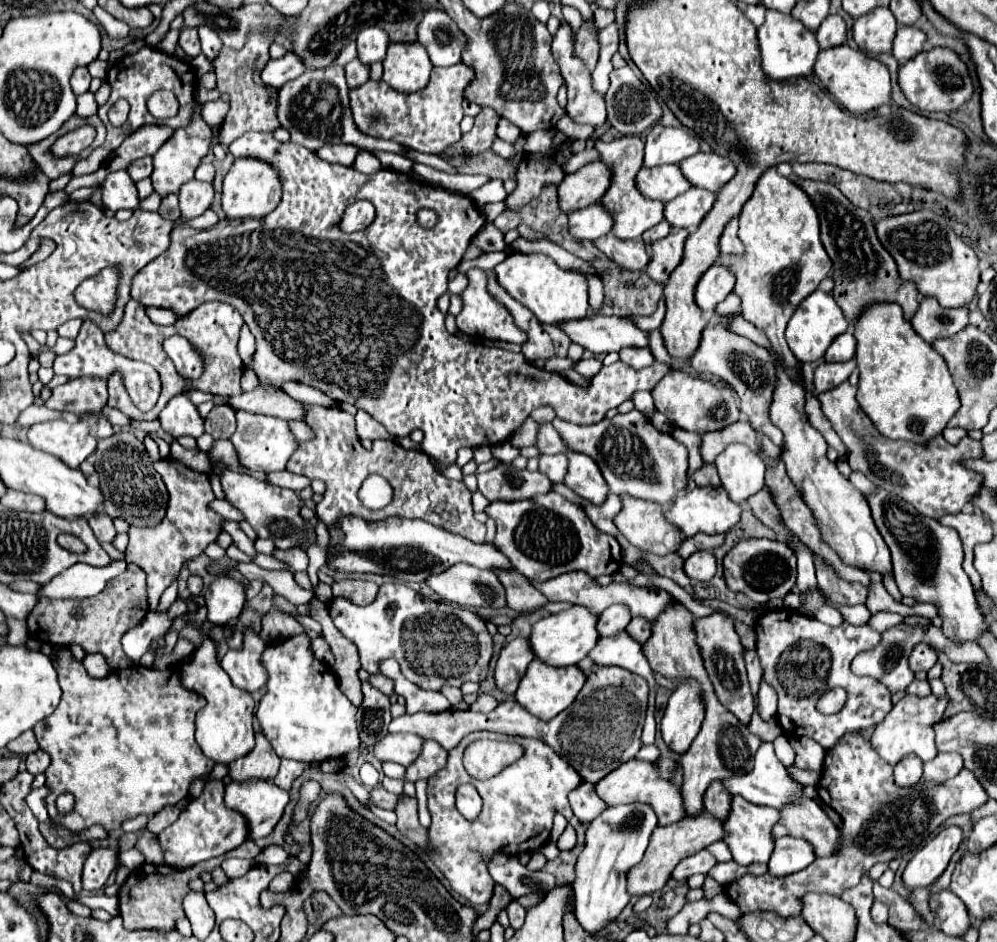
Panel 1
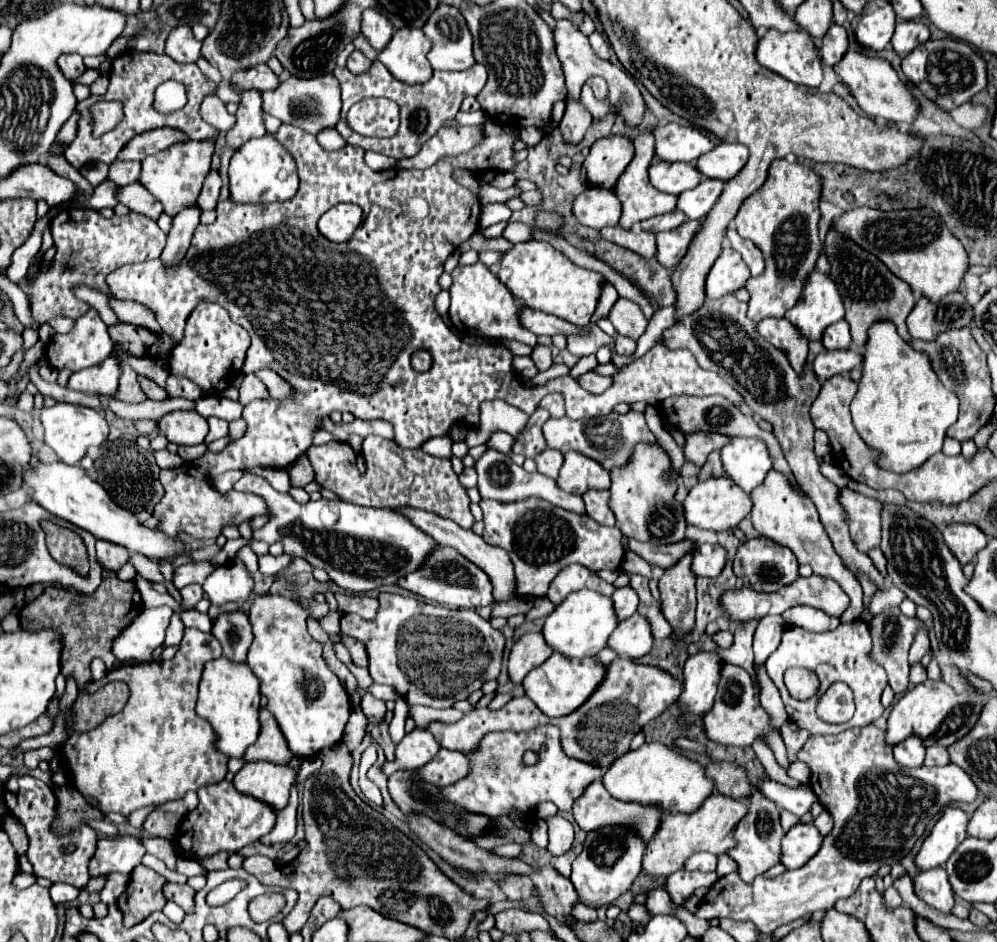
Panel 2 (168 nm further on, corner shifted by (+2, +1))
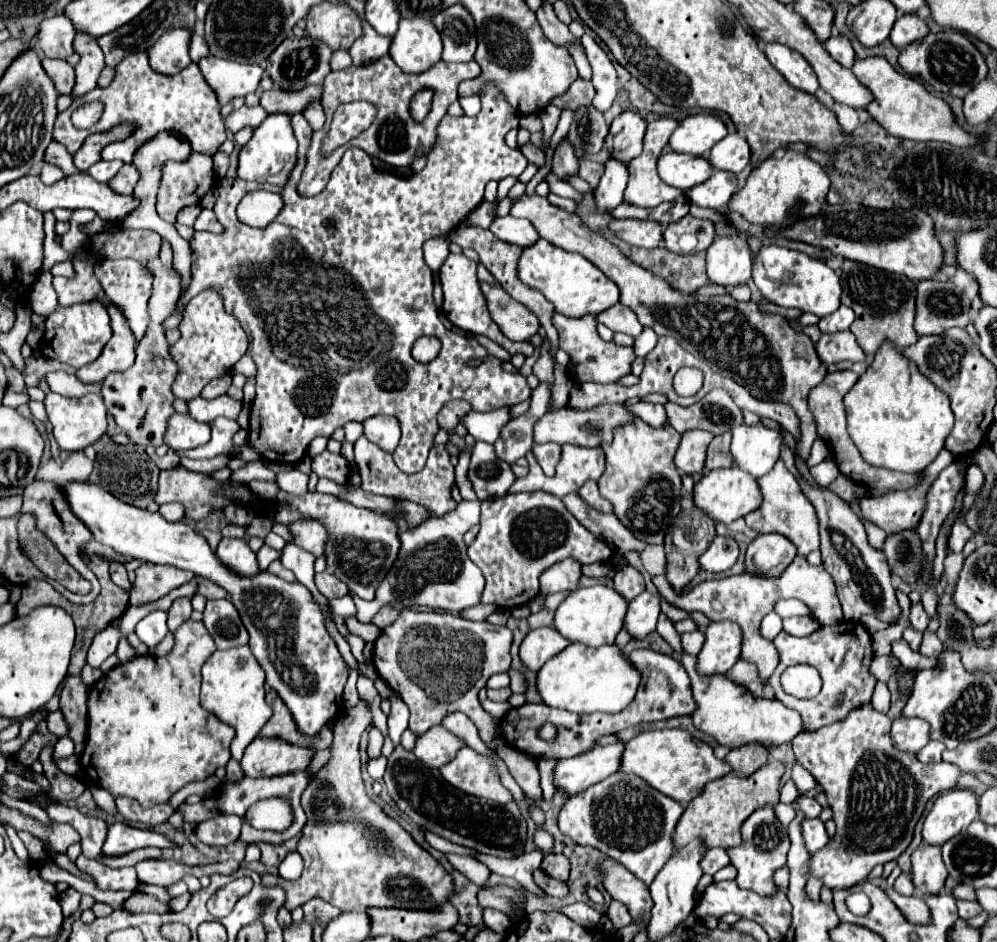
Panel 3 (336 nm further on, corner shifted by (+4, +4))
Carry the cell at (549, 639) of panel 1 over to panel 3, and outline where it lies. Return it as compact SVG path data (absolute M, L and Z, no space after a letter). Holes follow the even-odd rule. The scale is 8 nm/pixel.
M581 587L571 591L567 599L557 607L553 627L571 643L581 643L585 647L613 645L617 633L623 627L623 617L627 611L627 601L621 595L613 593L613 587Z

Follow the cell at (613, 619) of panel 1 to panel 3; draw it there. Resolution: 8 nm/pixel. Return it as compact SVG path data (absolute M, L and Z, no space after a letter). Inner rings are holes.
M631 565L625 569L619 569L613 577L613 589L623 595L627 601L633 601L639 593L645 591L645 581L637 569Z

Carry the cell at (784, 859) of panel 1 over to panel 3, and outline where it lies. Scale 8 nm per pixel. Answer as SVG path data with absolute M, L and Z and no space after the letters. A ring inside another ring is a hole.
M805 819L801 823L801 835L803 835L805 847L807 847L809 853L819 851L829 841L829 835L825 831L825 825L819 819Z

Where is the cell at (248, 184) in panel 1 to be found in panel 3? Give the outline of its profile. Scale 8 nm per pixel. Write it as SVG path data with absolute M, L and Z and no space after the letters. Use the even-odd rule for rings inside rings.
M283 113L269 115L255 131L249 143L239 151L239 167L237 177L243 181L257 181L257 183L271 183L285 187L291 171L297 163L297 141L291 129L291 117Z

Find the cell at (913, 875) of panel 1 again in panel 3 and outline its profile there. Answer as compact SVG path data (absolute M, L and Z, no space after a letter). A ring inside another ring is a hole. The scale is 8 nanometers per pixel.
M953 789L937 797L923 823L923 843L943 845L977 817L977 797L969 789Z

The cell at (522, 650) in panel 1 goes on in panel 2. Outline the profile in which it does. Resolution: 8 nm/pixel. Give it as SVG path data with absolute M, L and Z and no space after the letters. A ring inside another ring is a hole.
M541 632L521 636L515 642L511 656L509 656L509 678L515 684L523 682L523 678L533 668L541 666L541 662L545 662L551 654L553 654L553 650L549 648L549 644L545 644L545 638L541 636Z

